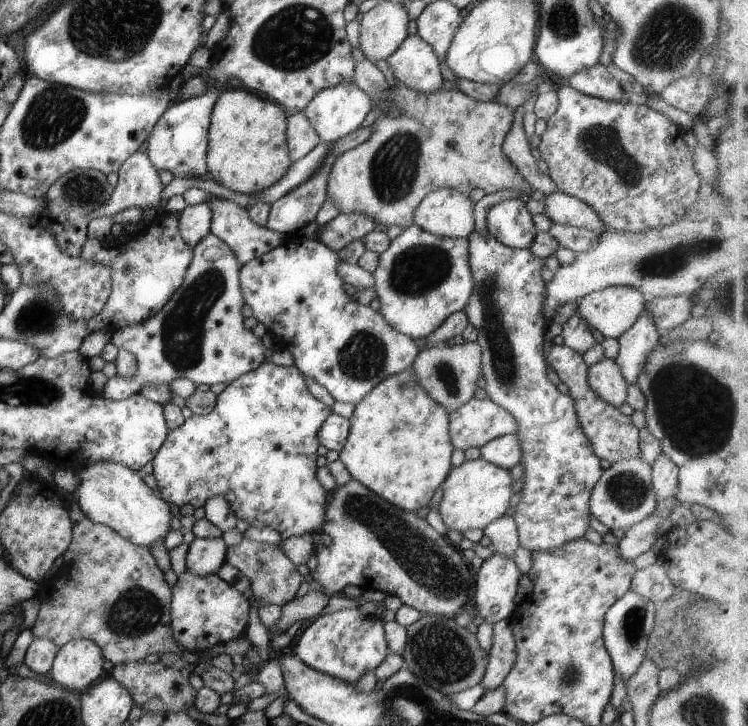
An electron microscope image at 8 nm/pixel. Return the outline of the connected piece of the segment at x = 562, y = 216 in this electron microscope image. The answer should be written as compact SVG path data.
M555 191L543 196L545 216L552 223L581 227L591 232L605 232L605 226L585 202L568 194Z

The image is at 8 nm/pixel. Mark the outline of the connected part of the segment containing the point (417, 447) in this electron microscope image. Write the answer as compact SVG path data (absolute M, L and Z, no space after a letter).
M411 368L387 376L375 384L354 404L348 419L349 434L338 452L338 459L345 464L351 479L359 481L383 501L401 510L411 512L427 505L433 492L451 470L449 458L454 448L449 438L448 412L425 394L421 384L417 384Z

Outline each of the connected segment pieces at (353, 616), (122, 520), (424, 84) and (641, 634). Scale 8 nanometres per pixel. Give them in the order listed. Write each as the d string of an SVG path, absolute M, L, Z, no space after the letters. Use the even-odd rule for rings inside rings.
M356 607L340 609L305 624L294 636L293 654L321 674L354 684L364 672L373 671L385 658L387 647L383 628L378 614L363 618Z
M95 462L73 470L79 478L73 495L77 497L81 512L91 522L108 526L123 540L135 546L151 548L151 544L157 544L157 540L165 540L170 531L169 506L159 498L155 490L146 485L139 473L116 462Z
M415 34L407 35L385 62L396 82L415 92L433 94L443 84L437 55L430 44Z
M627 589L627 592L621 598L617 598L604 614L603 642L612 662L613 672L621 676L623 682L627 682L627 678L631 678L637 672L637 668L645 659L645 648L649 642L649 634L653 630L655 609L656 604Z

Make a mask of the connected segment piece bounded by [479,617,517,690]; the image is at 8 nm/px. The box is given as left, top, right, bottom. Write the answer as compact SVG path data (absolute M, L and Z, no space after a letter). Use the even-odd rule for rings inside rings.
M507 617L492 626L488 662L479 682L484 690L495 690L503 682L509 669L513 668L513 662L517 658L509 623L510 617Z

